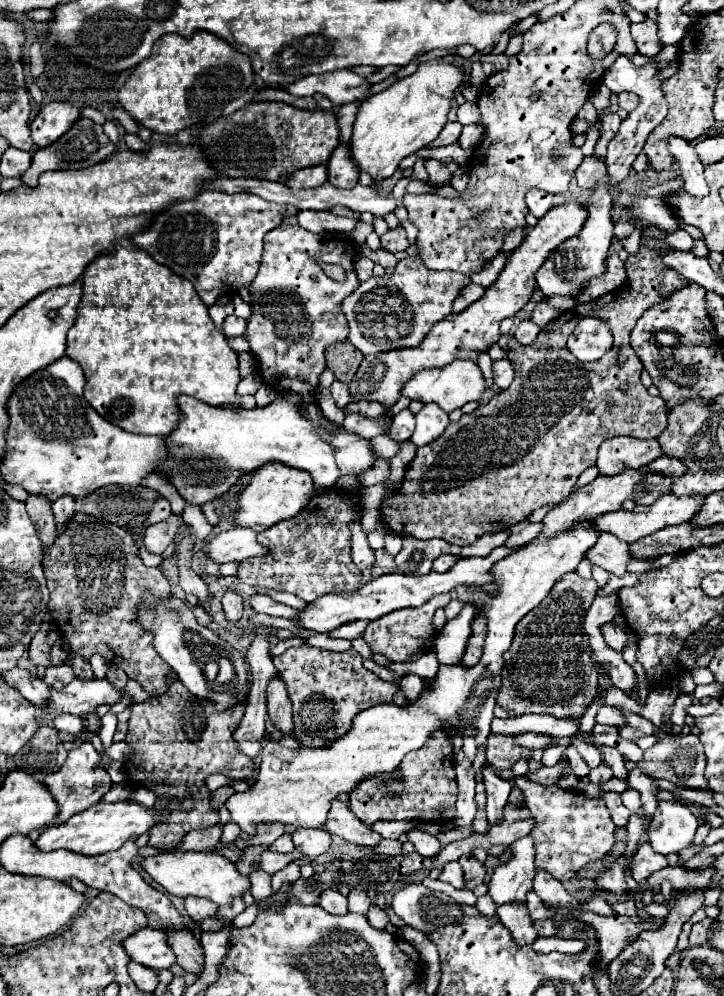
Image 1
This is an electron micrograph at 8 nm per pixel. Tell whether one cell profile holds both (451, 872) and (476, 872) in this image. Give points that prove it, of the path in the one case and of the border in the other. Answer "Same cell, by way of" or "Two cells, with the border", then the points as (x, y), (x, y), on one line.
Two cells, with the border (458, 861), (460, 863), (460, 866), (462, 867), (464, 875), (465, 884), (463, 888)

